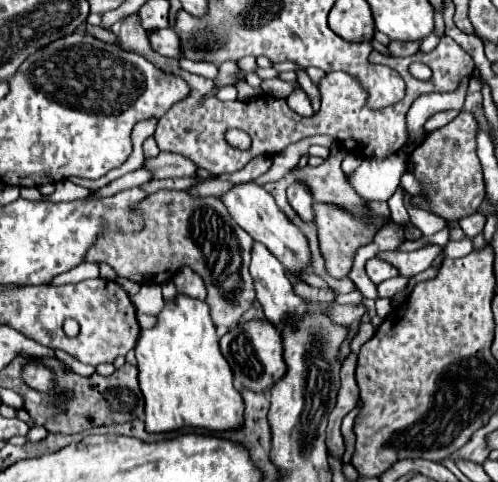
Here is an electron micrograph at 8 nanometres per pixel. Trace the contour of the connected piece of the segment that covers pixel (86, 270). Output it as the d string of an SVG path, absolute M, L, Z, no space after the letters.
M83 262L81 266L53 278L51 284L75 284L75 282L83 282L87 278L99 278L99 266L97 264L89 264L89 262Z

